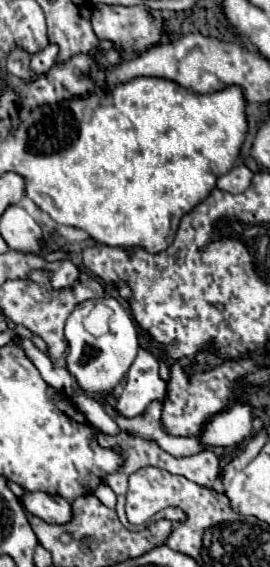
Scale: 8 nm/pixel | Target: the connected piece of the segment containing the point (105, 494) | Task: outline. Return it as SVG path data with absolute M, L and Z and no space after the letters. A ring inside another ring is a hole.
M104 482L94 490L94 496L108 508L114 508L116 506L116 494L110 490L110 486L106 486Z

